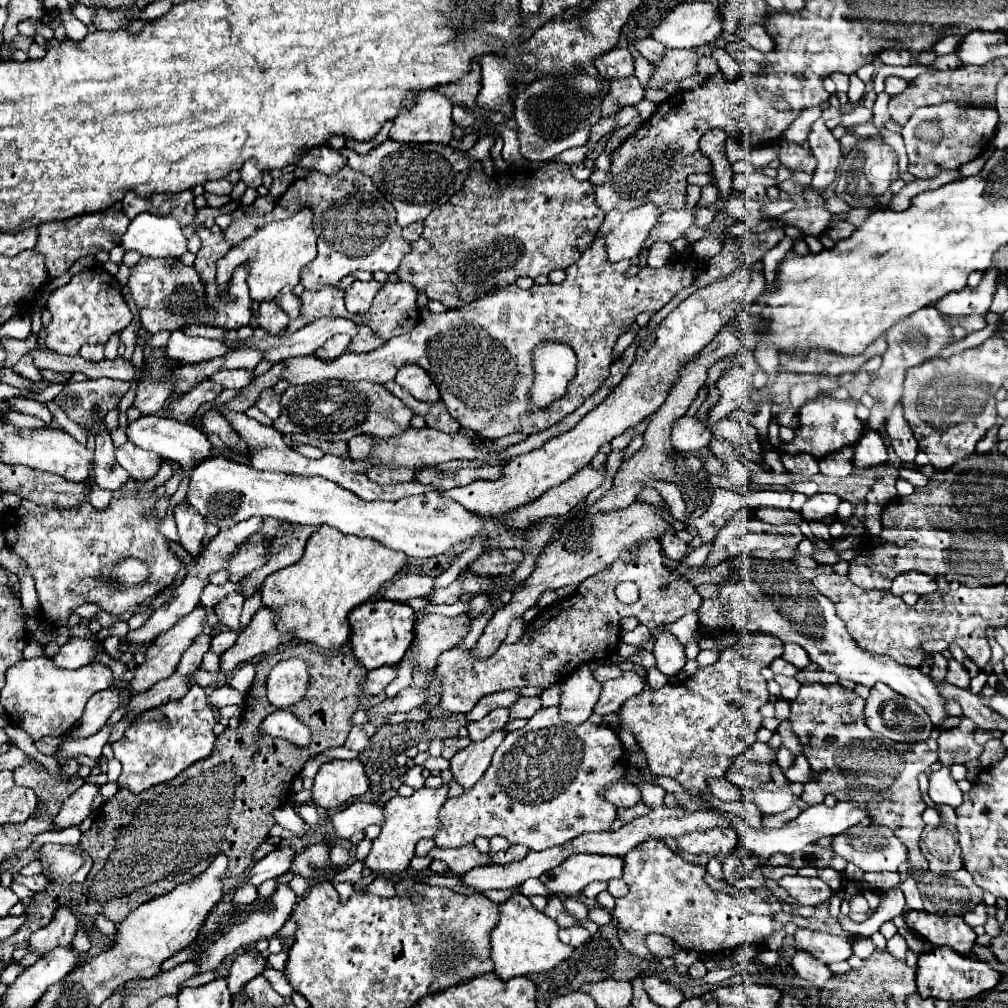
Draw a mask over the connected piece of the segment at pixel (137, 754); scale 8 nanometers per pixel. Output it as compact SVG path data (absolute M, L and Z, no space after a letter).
M192 685L190 691L178 701L144 711L140 719L126 729L124 737L112 743L114 757L122 763L118 787L130 789L132 793L142 793L154 785L174 779L192 763L206 759L216 741L216 735L212 733L214 725L214 709L210 707L210 701L200 685Z

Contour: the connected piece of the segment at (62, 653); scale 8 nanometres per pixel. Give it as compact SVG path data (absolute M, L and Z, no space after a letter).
M72 637L66 645L60 647L58 655L52 661L60 669L78 669L78 667L86 665L96 653L98 653L96 639Z

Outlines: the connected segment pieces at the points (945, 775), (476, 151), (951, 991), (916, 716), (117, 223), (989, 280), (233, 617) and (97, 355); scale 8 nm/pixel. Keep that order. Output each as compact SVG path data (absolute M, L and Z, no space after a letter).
M942 767L930 773L928 795L934 803L946 803L950 807L958 807L958 803L962 803L962 791L950 775L950 767Z
M485 135L479 138L476 145L467 152L468 156L473 160L475 160L475 156L478 156L478 159L482 161L484 172L487 175L494 175L496 171L489 153L494 143L495 140L491 135Z
M934 947L928 953L918 955L918 971L916 971L916 987L922 999L946 999L946 1001L962 1001L972 999L984 991L990 991L998 981L1000 973L990 969L988 963L958 955L950 951L950 947Z
M876 683L870 689L870 695L868 695L866 707L864 707L864 717L866 717L866 725L872 731L876 731L876 733L880 733L886 739L896 741L896 743L920 743L920 741L926 741L930 737L932 729L934 729L934 725L930 723L926 711L922 711L922 707L918 707L918 703L898 695L896 691L892 691L884 683Z
M116 203L114 207L110 207L106 211L94 213L94 215L80 215L80 217L58 221L58 223L42 223L42 225L38 225L38 241L34 245L34 251L44 255L48 275L60 277L80 257L90 257L90 255L96 255L98 251L114 249L120 243L122 235L126 233L128 225L130 225L130 219L122 213L120 203Z
M994 265L984 271L982 281L978 287L964 287L962 291L956 291L954 295L946 295L936 303L936 309L944 315L986 315L992 305L992 297L998 287L998 279L1002 277L1002 271Z
M234 591L234 593L226 595L224 599L216 601L214 611L216 611L220 621L224 621L232 631L236 631L236 629L240 629L240 611L242 611L242 605L244 605L242 593Z
M86 345L80 349L80 357L84 357L86 361L102 361L104 359L104 347L102 345Z

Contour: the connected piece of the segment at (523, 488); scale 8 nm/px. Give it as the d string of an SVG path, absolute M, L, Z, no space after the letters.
M743 265L734 273L716 279L712 285L706 285L704 289L698 289L688 299L684 299L638 347L636 359L630 365L622 383L574 429L550 439L540 449L510 459L502 467L500 479L474 481L466 487L450 489L444 495L450 495L450 499L454 499L472 513L482 513L484 517L486 515L502 517L504 513L538 499L544 491L576 475L582 467L586 467L594 459L594 455L600 451L604 443L610 443L614 437L622 435L628 427L636 427L640 419L646 419L662 405L662 399L666 399L666 387L670 385L670 379L678 375L682 363L698 355L712 341L712 337L730 321L730 317L738 313L740 305L744 303L746 286L743 281L749 281L746 272L749 274L749 269L746 271L746 265Z

